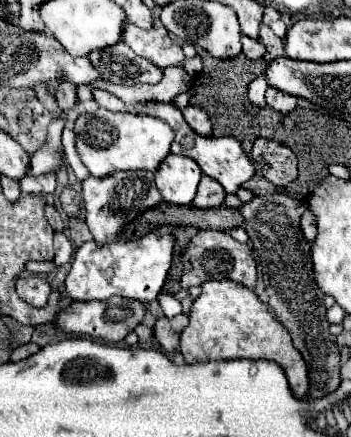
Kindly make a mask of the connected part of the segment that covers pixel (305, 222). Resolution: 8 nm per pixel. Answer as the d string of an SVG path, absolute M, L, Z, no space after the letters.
M306 209L306 213L300 219L300 227L302 227L302 235L306 237L306 241L314 241L316 237L316 223L314 223L314 215Z

